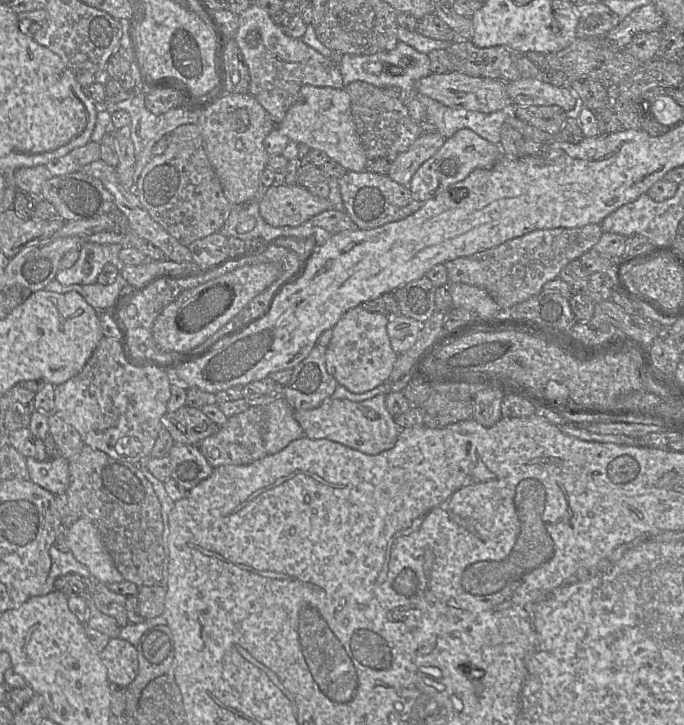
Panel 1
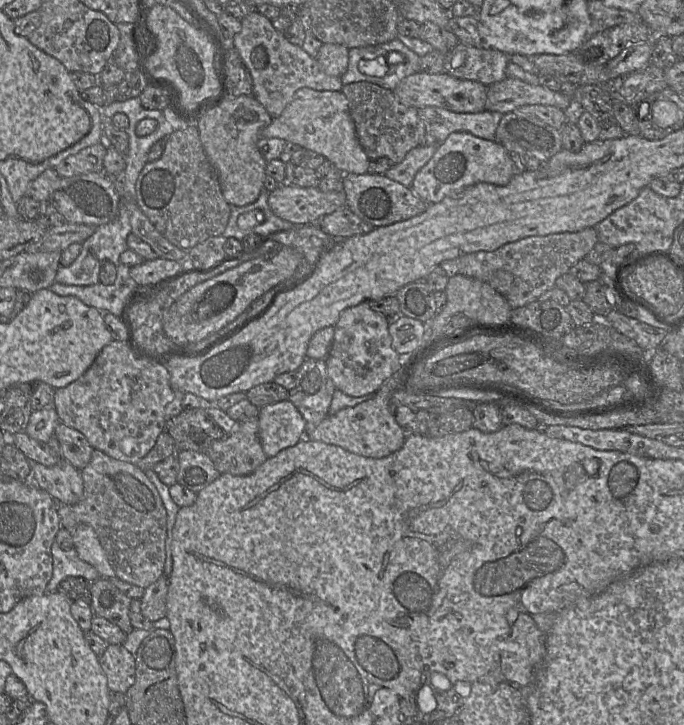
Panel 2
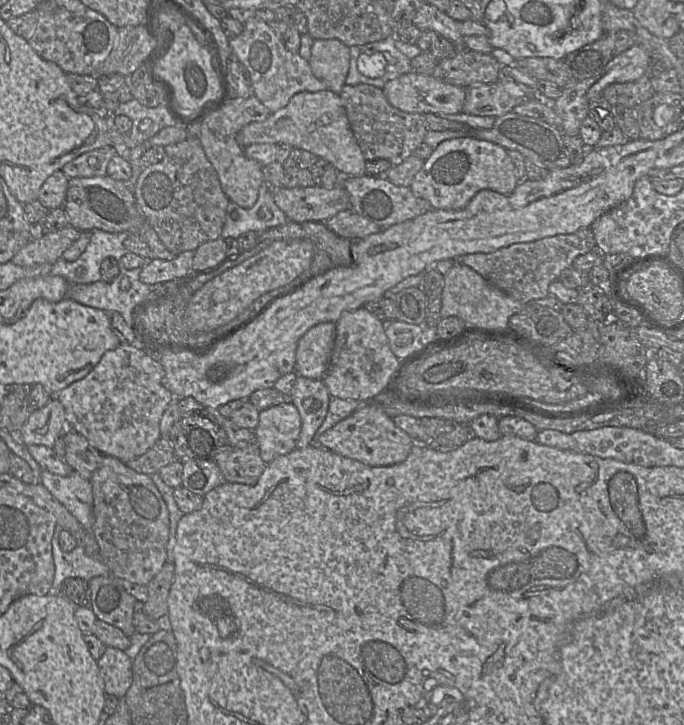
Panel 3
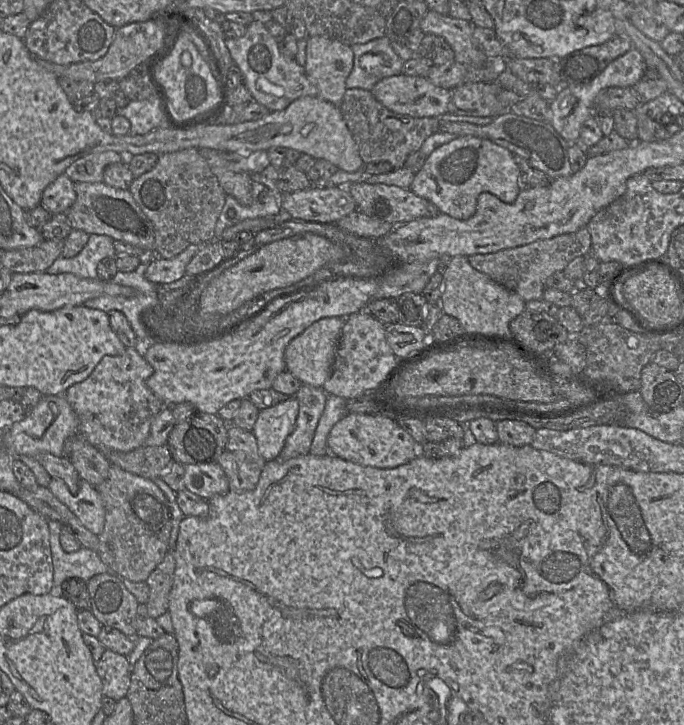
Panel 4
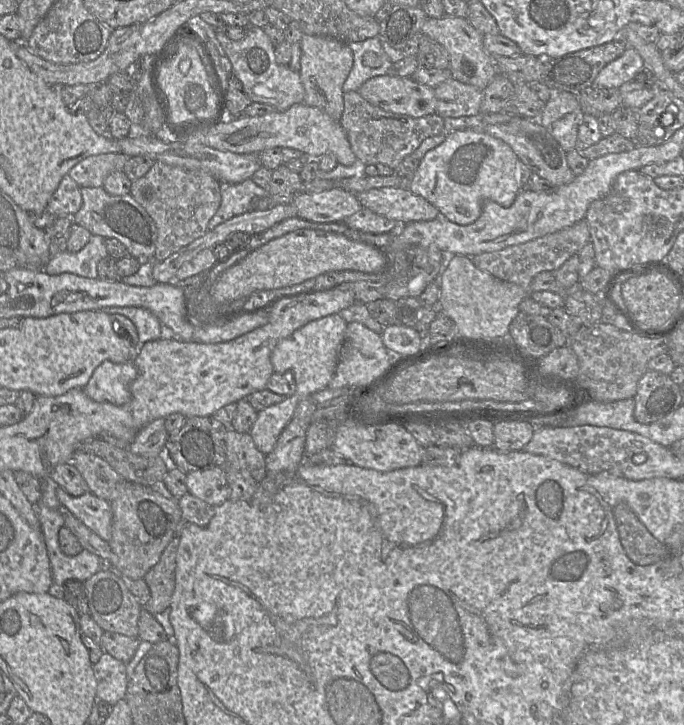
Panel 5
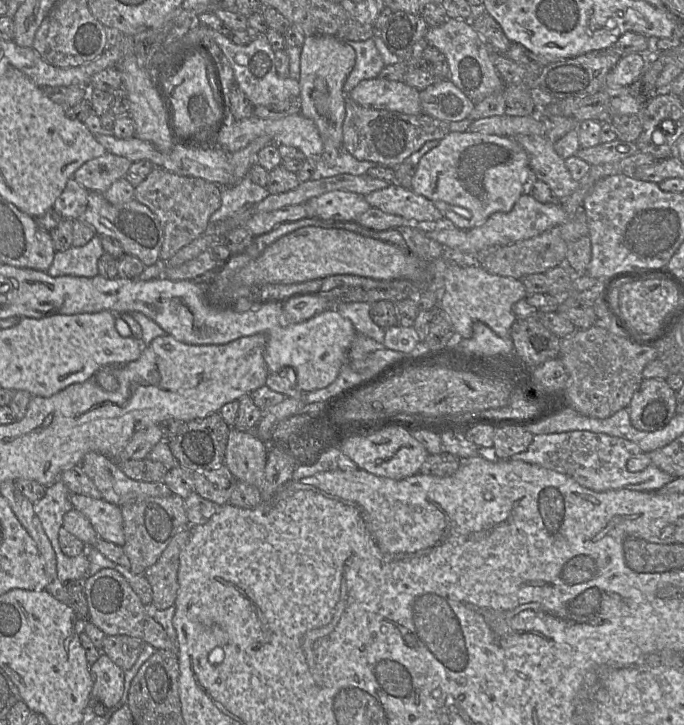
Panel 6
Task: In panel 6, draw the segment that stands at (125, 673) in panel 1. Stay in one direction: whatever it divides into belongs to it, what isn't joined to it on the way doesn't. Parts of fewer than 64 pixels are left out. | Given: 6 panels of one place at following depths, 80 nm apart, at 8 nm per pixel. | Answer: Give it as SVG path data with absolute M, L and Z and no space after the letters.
M102 653L90 666L93 681L92 702L100 702L108 709L114 707L124 692L125 672Z

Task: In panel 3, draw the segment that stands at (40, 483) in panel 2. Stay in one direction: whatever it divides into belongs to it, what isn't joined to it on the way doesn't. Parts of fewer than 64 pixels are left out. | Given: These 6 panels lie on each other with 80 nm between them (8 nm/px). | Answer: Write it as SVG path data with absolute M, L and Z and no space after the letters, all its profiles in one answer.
M42 470L39 483L78 520L87 532L91 531L94 515L93 492L89 480L74 470L68 476Z

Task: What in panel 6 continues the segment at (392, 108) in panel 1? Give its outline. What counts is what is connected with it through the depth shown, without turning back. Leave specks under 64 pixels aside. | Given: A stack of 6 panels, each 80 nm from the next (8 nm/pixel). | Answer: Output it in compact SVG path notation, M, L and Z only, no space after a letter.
M345 94L343 148L360 161L372 161L393 169L426 142L442 140L451 132L449 123L424 113L411 115L398 111L365 108Z

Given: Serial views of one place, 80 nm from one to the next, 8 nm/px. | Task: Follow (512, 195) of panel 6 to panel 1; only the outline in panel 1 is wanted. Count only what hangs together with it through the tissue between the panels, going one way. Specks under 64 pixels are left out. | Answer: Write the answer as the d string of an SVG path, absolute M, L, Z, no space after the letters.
M461 129L448 138L430 159L424 162L409 183L409 190L421 202L435 198L449 186L464 180L475 169L491 169L504 156L500 146L481 138L470 129Z

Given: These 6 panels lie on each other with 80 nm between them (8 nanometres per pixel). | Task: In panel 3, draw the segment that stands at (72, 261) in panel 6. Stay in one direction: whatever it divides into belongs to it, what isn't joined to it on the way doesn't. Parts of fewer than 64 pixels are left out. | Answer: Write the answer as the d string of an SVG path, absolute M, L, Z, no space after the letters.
M92 230L89 233L89 243L79 258L74 262L59 258L52 265L50 275L63 277L69 286L92 284L101 281L100 266L105 258L114 258L118 262L128 252L123 242L130 232Z

